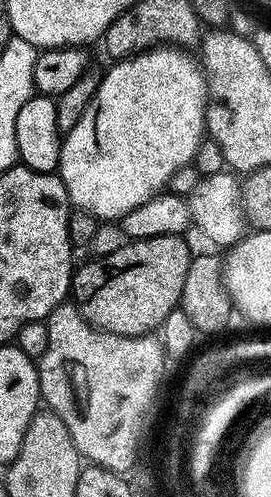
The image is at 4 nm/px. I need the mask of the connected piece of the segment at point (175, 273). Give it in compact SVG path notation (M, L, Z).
M180 235L130 240L117 252L78 266L72 276L71 293L87 323L119 336L146 335L158 330L171 310L178 308L185 285L193 258L185 240Z

